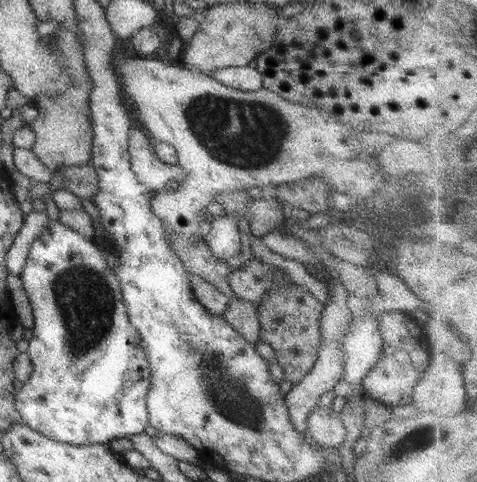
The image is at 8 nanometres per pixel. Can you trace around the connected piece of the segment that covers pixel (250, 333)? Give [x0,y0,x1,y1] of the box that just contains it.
[222,299,260,345]

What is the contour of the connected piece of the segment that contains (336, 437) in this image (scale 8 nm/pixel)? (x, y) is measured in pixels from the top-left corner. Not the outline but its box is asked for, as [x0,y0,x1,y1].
[307,406,346,447]

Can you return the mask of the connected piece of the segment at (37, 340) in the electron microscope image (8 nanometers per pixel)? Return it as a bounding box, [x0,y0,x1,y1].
[15,219,149,446]

